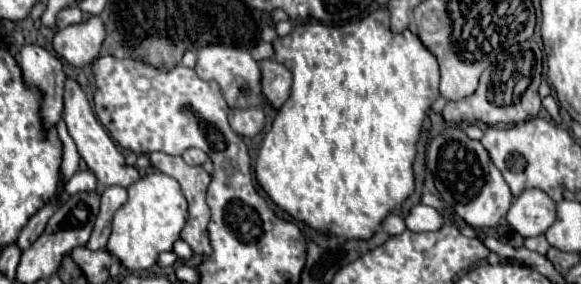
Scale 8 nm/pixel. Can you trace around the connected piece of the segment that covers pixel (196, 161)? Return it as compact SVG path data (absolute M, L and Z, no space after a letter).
M187 149L187 151L183 153L183 159L185 159L189 165L201 165L201 163L207 159L207 155L205 155L201 149Z

